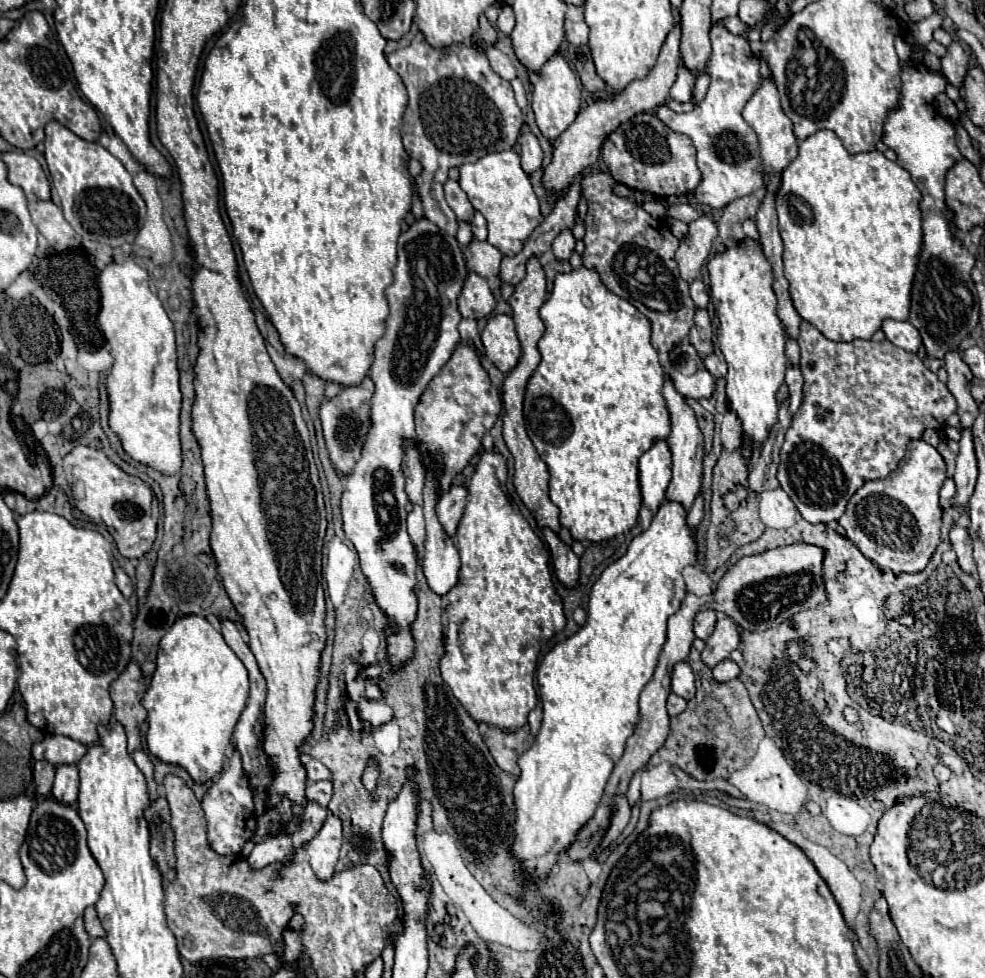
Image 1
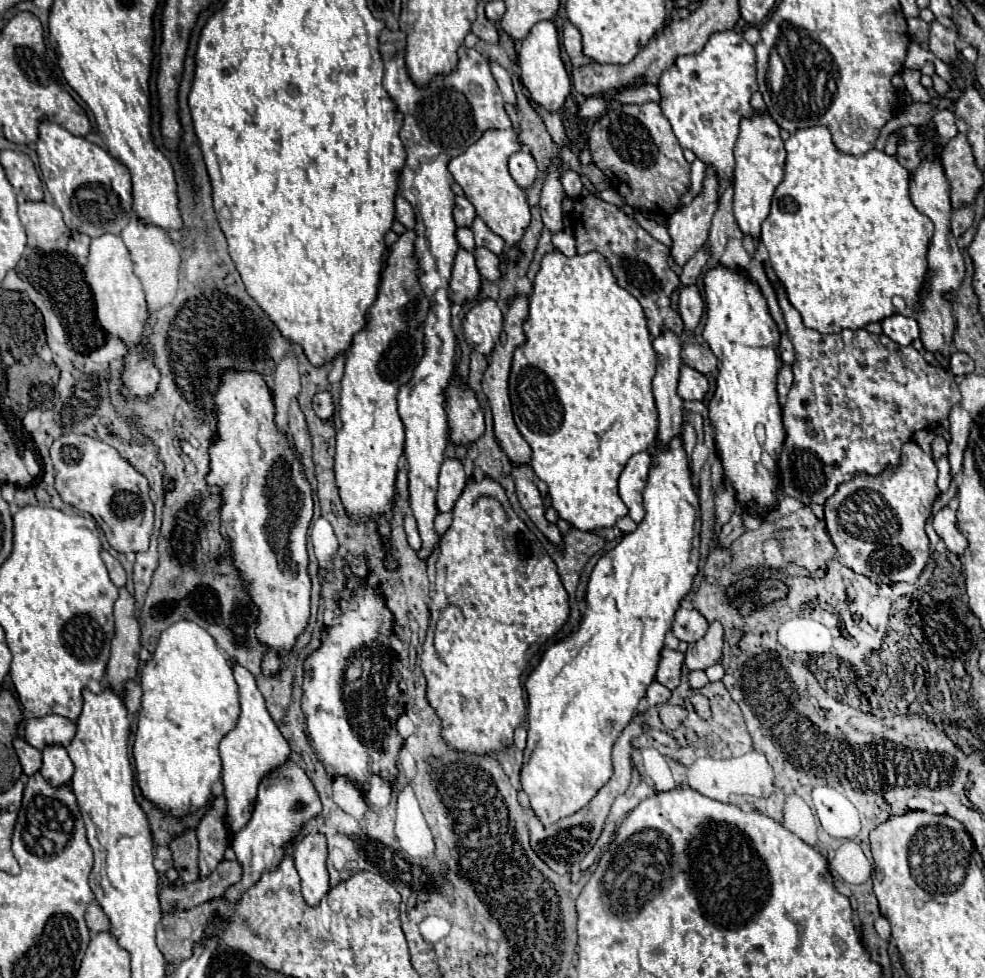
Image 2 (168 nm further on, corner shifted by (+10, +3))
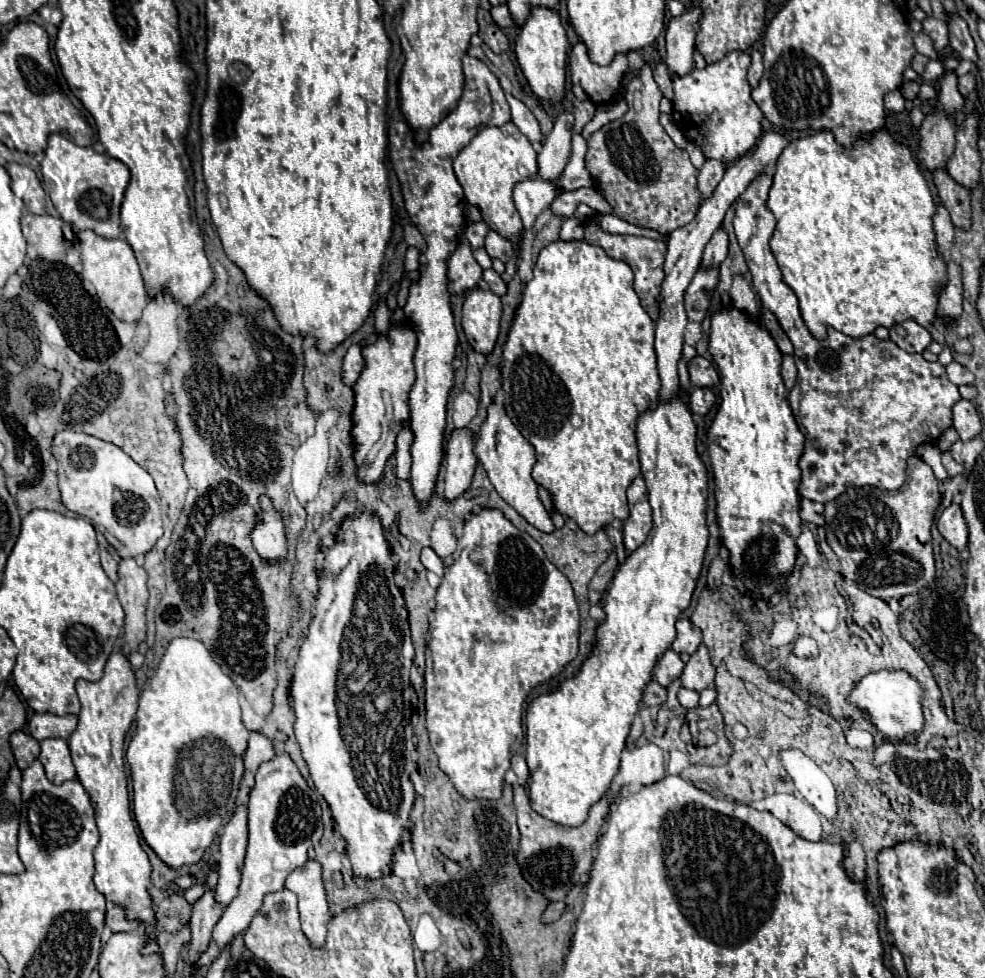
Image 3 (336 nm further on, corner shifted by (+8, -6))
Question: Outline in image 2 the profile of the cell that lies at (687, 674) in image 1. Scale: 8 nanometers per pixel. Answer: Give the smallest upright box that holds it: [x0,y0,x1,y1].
[657,649,683,689]

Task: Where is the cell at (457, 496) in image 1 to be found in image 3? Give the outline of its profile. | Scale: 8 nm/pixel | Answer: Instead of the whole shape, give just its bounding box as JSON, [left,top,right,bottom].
[443,428,477,500]

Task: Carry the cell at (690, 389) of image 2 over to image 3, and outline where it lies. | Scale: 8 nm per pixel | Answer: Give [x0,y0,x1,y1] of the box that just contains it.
[689,388,715,414]

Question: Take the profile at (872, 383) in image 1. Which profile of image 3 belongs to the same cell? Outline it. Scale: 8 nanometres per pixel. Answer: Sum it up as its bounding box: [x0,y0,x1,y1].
[733,174,961,504]

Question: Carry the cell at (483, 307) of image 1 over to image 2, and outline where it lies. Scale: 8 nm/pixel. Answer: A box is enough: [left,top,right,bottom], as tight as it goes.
[449,249,481,305]

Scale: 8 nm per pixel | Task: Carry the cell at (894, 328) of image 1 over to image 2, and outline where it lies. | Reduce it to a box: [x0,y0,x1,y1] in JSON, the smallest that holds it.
[881,315,919,345]

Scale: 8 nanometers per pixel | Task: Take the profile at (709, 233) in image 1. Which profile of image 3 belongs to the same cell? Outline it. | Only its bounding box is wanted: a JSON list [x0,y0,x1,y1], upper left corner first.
[699,160,725,200]

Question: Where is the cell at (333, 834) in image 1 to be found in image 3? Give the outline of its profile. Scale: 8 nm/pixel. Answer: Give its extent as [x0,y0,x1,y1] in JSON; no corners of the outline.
[285,860,331,948]

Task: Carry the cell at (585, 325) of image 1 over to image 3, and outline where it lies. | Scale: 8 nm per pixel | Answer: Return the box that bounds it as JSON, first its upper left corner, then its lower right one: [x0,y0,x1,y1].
[501,240,661,534]

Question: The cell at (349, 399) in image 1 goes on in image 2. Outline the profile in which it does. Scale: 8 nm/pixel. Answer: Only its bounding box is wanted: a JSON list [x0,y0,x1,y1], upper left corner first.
[313,391,335,419]

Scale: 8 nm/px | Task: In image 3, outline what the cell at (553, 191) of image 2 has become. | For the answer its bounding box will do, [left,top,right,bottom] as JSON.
[539,112,573,180]

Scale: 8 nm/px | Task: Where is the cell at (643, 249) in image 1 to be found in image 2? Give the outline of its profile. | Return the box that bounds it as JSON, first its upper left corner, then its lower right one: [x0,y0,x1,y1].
[571,197,683,337]

